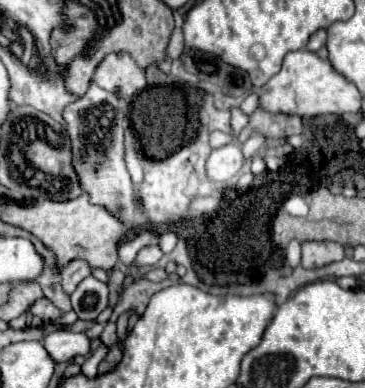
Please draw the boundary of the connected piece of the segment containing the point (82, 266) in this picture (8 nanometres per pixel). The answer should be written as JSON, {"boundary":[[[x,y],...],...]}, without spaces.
{"boundary":[[[73,260],[73,262],[69,262],[69,264],[63,268],[63,272],[61,272],[61,288],[63,288],[63,292],[65,292],[67,296],[71,296],[71,294],[75,292],[77,284],[79,284],[85,276],[89,276],[89,274],[91,274],[91,268],[87,266],[87,262],[83,262],[83,260]]]}

